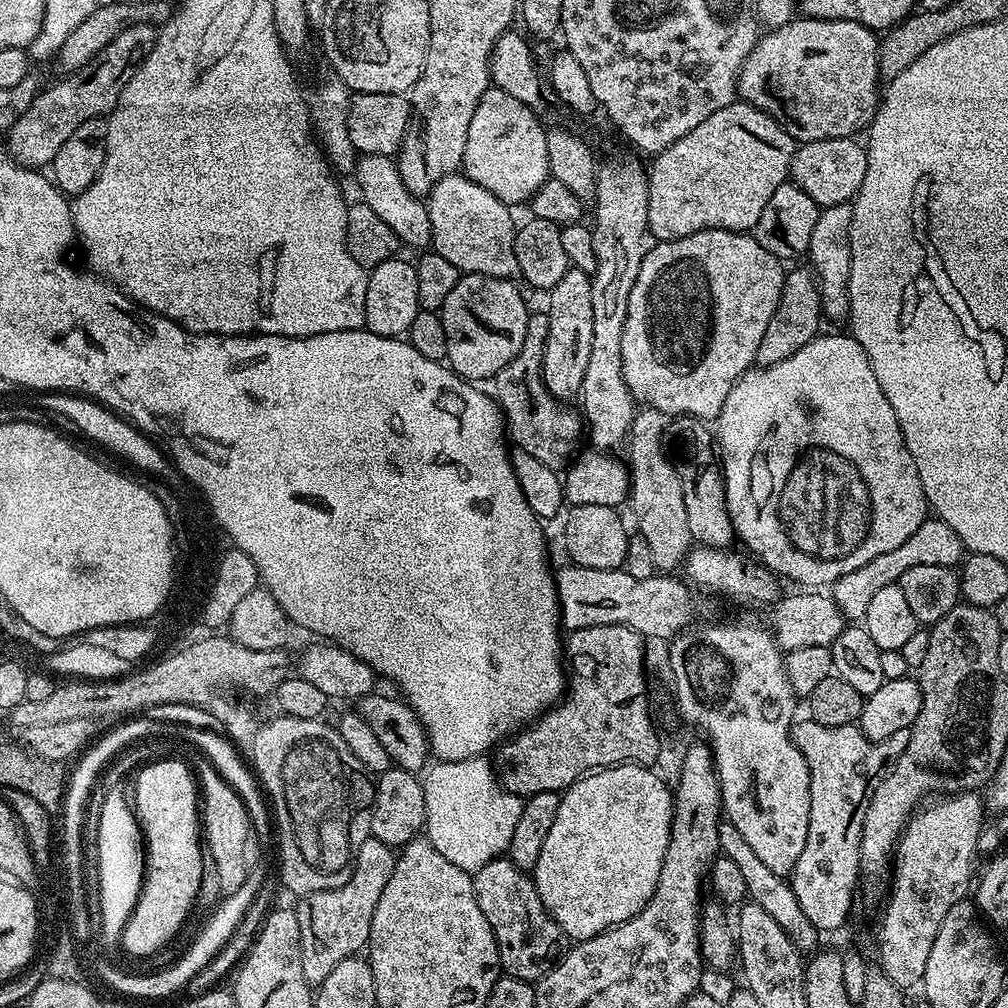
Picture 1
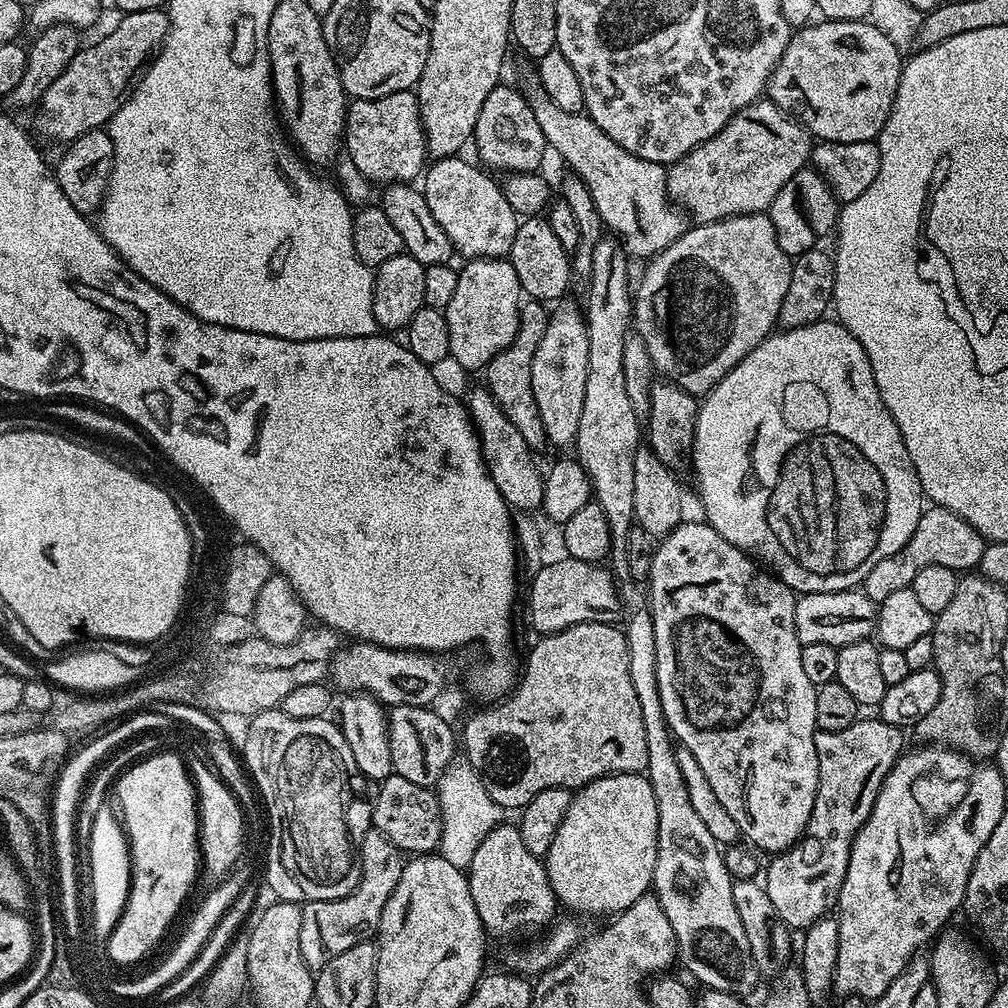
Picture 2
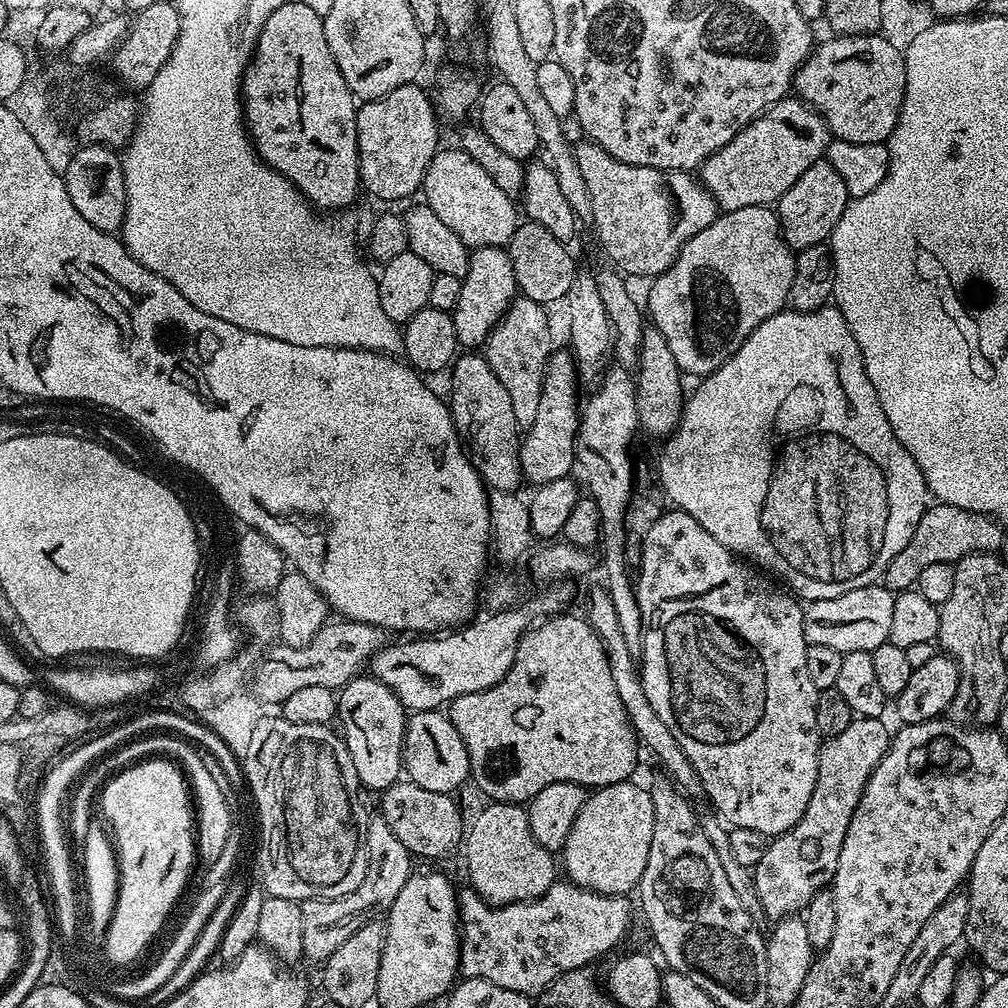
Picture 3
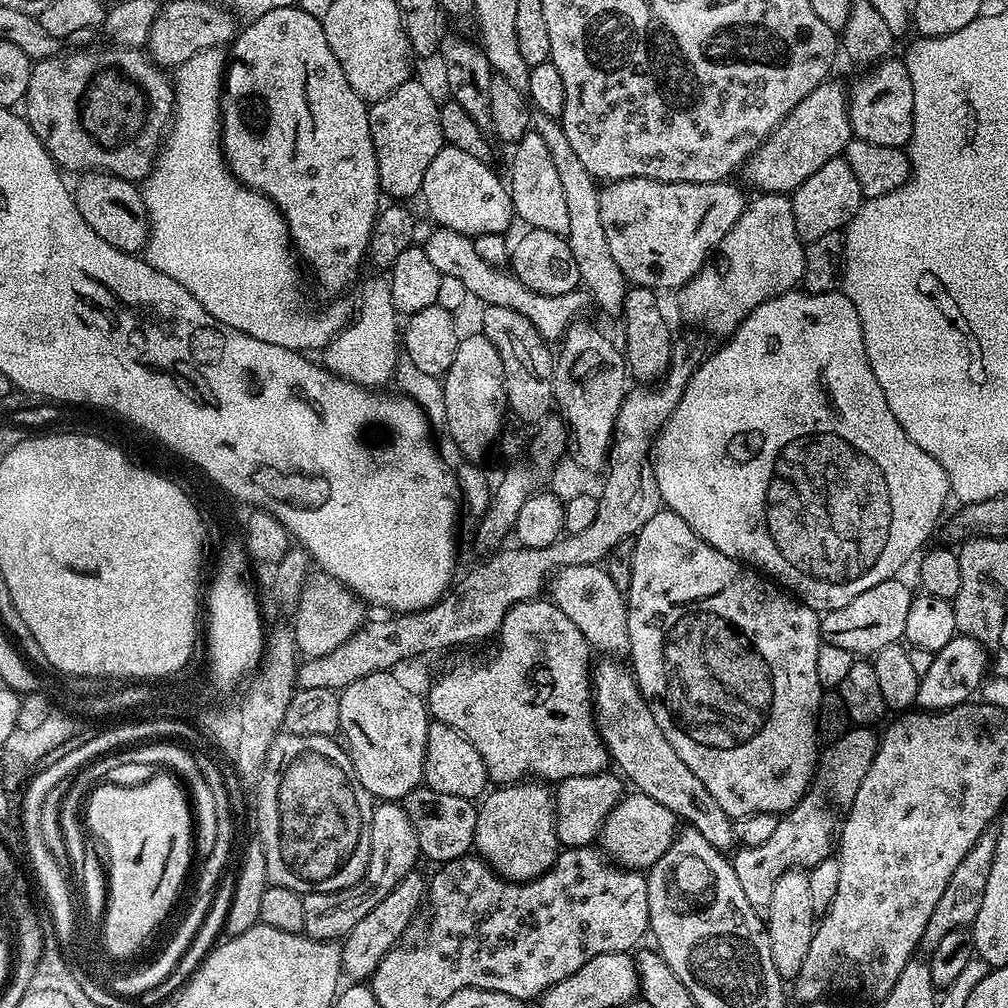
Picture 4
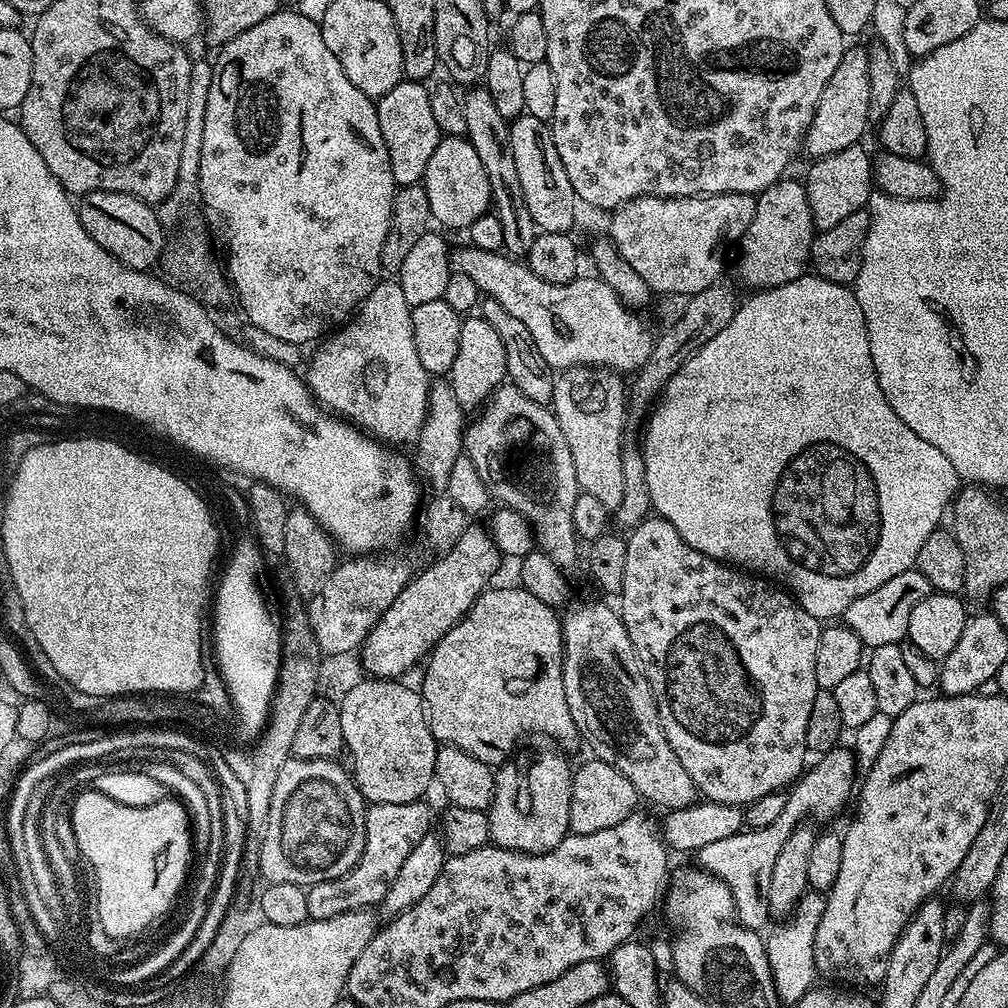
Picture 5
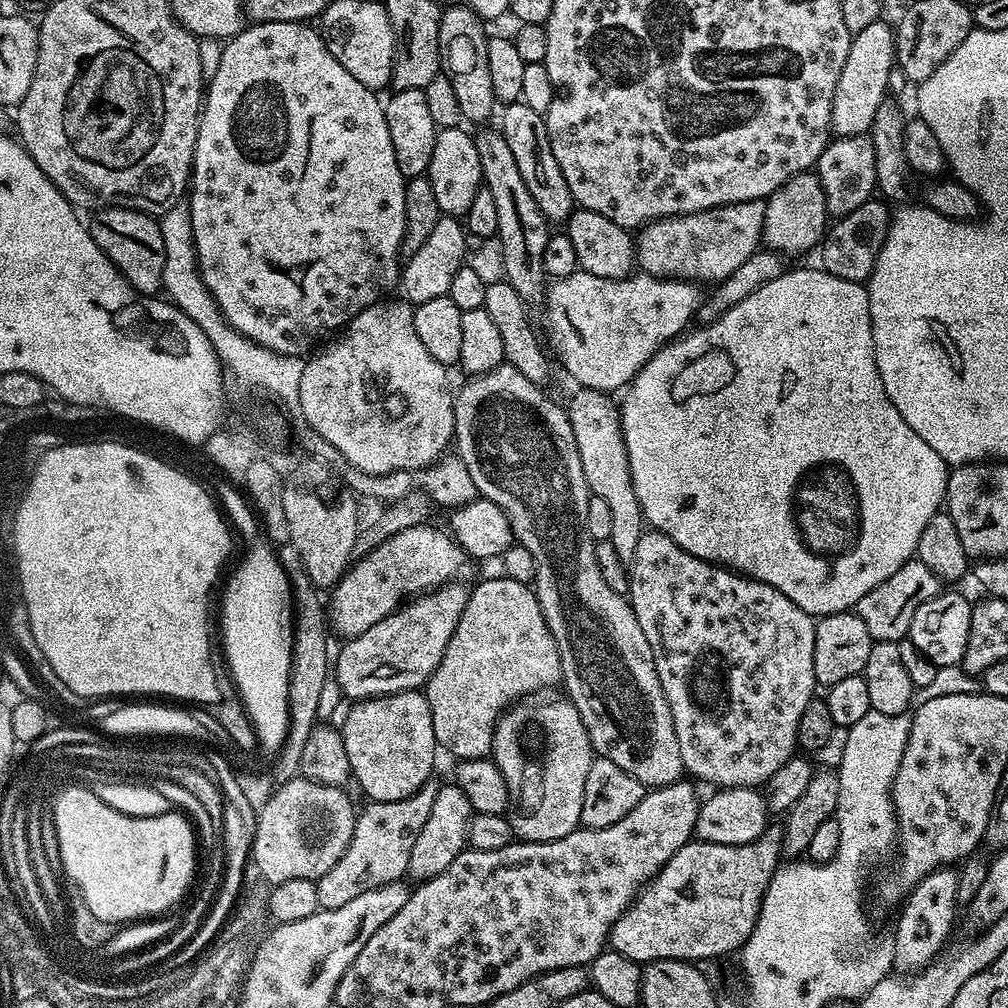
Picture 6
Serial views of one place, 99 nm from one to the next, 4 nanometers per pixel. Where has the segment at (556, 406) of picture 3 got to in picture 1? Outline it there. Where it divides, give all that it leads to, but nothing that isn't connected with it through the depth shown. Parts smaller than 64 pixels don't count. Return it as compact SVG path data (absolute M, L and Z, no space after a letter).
M583 274L564 276L547 296L548 333L542 358L544 388L557 401L568 402L571 396L579 397L586 365L590 362L590 342L594 338L592 278Z

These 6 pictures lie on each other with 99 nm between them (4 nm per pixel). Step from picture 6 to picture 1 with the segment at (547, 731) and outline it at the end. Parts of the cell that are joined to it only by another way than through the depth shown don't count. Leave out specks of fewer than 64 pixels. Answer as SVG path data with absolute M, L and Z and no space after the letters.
M497 858L486 862L486 866L472 876L472 885L478 910L486 914L486 922L490 922L496 939L501 969L519 980L539 980L561 955L562 933L546 906L542 906L535 879L511 859Z

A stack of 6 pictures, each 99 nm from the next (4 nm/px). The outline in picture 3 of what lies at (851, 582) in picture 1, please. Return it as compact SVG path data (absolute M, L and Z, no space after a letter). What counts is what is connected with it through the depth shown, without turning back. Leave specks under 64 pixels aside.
M933 503L922 514L922 522L918 522L918 530L914 530L914 538L894 554L890 566L886 566L882 583L894 594L911 589L915 585L918 574L926 570L926 566L934 566L934 562L955 565L963 556L972 552L996 554L1000 551L1000 543L1006 535L1005 525L986 514L967 512L958 506Z

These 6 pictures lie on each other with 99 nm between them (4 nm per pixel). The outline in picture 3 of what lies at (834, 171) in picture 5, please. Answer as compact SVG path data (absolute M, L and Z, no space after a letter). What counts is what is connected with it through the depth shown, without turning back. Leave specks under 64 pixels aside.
M821 158L817 164L810 166L810 170L806 170L806 174L802 174L802 178L798 178L798 182L794 182L794 186L790 186L790 190L786 190L786 194L782 194L778 202L780 233L784 235L788 247L799 250L824 244L831 237L834 226L838 226L838 218L842 218L842 210L846 210L849 199L846 182L842 182L838 170L834 170L827 159Z

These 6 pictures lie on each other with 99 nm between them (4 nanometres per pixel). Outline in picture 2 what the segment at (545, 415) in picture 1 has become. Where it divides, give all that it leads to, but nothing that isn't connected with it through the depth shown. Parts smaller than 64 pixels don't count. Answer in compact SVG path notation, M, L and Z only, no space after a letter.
M529 299L521 303L520 321L518 330L514 334L514 342L506 346L491 360L486 369L488 382L486 388L495 397L498 406L505 412L506 418L514 424L515 429L522 434L526 440L526 446L532 450L545 447L544 427L542 418L538 414L538 406L534 402L534 390L530 386L530 366L534 358L534 350L538 350L538 342L542 342L542 334L546 334L548 325L549 309L541 301Z

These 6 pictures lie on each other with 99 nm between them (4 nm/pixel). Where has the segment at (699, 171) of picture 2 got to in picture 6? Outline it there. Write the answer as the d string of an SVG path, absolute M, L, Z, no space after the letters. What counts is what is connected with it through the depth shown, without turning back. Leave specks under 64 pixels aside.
M881 18L870 22L870 26L853 35L850 54L846 54L846 66L842 66L842 74L838 74L838 86L834 90L832 132L836 136L862 136L871 133L874 114L878 114L878 106L882 106L889 95L890 81L894 76L896 34L893 25L888 25L886 20Z

